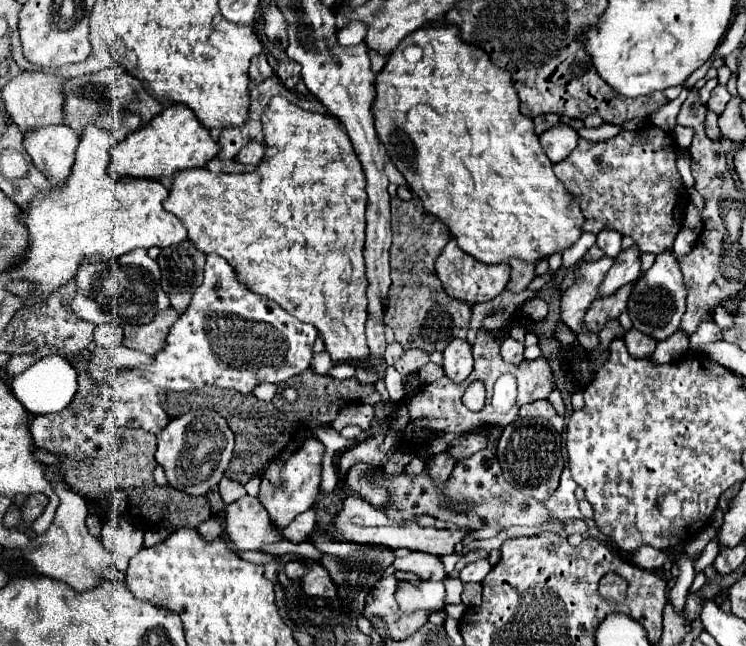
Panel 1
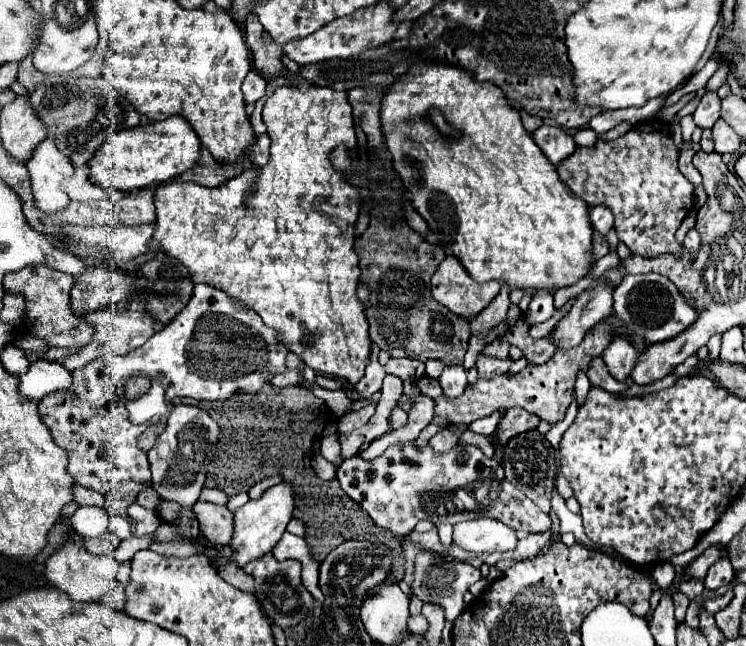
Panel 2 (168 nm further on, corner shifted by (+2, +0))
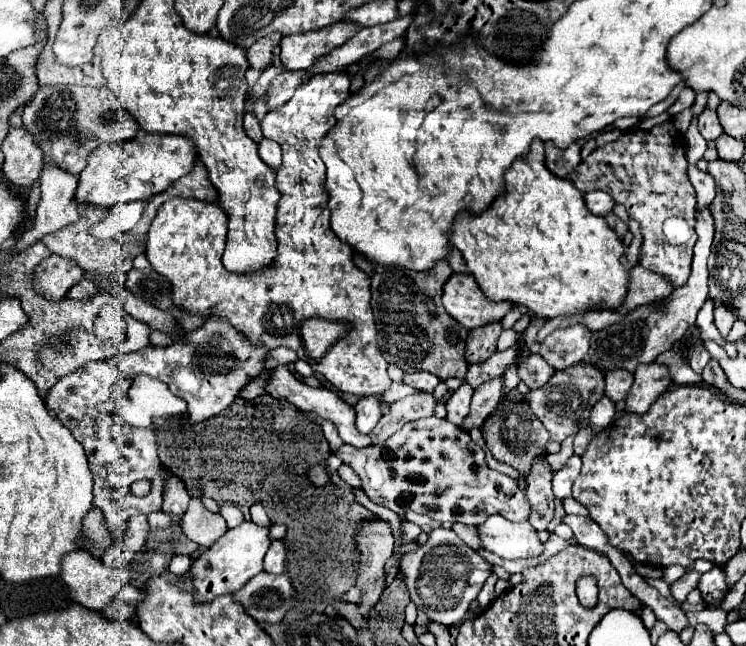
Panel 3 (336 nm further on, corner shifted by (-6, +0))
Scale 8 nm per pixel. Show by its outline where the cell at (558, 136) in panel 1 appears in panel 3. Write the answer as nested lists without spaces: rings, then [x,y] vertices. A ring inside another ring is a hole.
[[[545,143],[545,165],[557,177],[567,177],[581,161],[581,147],[573,143],[567,149],[557,149],[551,143]]]

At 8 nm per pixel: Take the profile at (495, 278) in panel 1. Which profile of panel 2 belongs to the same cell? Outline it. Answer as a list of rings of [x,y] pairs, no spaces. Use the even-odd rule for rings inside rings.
[[[455,255],[445,257],[431,279],[433,297],[465,319],[479,315],[499,293],[499,289],[499,281],[477,283]]]

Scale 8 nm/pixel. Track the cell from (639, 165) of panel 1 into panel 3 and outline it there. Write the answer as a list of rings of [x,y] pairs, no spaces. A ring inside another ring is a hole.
[[[671,121],[655,125],[651,131],[629,131],[617,141],[597,147],[587,159],[569,175],[573,185],[587,191],[605,191],[617,203],[627,207],[629,217],[641,225],[641,259],[639,265],[663,275],[673,287],[687,283],[695,233],[695,189],[687,179],[687,159],[683,137]]]

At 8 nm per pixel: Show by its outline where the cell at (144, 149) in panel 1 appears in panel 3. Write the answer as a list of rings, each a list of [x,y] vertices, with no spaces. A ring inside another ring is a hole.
[[[147,133],[127,143],[101,145],[91,151],[87,167],[79,175],[75,201],[89,203],[95,207],[113,207],[117,203],[145,201],[157,193],[163,193],[173,181],[189,173],[193,163],[195,163],[195,147],[191,139],[179,135]]]

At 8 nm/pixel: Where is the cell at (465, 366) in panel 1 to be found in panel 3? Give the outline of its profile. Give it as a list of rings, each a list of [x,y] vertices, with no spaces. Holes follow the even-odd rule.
[[[469,383],[461,385],[457,391],[451,393],[451,397],[447,399],[447,419],[457,425],[463,427],[463,419],[469,413],[469,403],[471,403],[471,395],[473,395],[473,387]]]

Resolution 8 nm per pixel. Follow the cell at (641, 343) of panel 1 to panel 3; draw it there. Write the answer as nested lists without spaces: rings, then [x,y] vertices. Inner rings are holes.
[[[625,369],[611,371],[605,377],[605,397],[619,403],[619,401],[625,399],[631,385],[633,385],[633,375],[629,371],[625,371]]]

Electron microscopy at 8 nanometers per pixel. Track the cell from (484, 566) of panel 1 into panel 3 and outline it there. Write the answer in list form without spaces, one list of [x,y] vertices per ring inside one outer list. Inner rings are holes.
[[[443,527],[431,531],[427,543],[423,543],[423,545],[419,545],[415,551],[403,555],[403,559],[401,559],[401,563],[399,563],[399,569],[401,569],[401,575],[403,575],[405,587],[407,587],[407,591],[409,591],[409,597],[411,597],[411,601],[417,605],[417,609],[421,609],[423,613],[427,613],[427,617],[429,617],[431,621],[441,623],[441,625],[447,625],[447,627],[457,625],[457,623],[463,619],[463,615],[469,611],[471,601],[477,599],[477,595],[479,595],[479,591],[481,591],[485,579],[491,575],[491,565],[489,565],[477,551],[469,549],[469,547],[455,535],[453,529],[443,529]],[[425,555],[429,555],[429,559],[433,559],[433,561],[427,563],[427,565],[429,565],[429,571],[423,573]]]

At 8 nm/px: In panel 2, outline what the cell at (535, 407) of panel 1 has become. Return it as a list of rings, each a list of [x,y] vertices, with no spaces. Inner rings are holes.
[[[523,407],[507,409],[497,427],[497,439],[501,441],[501,445],[505,445],[513,435],[535,429],[539,423],[541,419],[537,419],[537,415],[529,415]]]

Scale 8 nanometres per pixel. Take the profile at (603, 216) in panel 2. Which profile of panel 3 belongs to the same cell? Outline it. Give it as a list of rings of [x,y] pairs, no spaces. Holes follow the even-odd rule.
[[[593,191],[593,193],[585,193],[585,205],[593,215],[607,215],[609,211],[613,211],[615,201],[603,191]]]

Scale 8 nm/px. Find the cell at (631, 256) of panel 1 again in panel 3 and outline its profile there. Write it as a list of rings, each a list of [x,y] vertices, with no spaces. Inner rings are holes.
[[[573,325],[567,329],[557,329],[551,335],[547,335],[541,343],[539,355],[555,371],[563,371],[583,361],[585,353],[589,351],[589,343],[591,331],[585,325]]]

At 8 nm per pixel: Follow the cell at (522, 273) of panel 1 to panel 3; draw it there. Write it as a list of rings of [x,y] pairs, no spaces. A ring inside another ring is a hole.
[[[489,323],[479,329],[471,329],[467,343],[465,343],[465,361],[467,365],[483,363],[495,353],[497,337],[501,333],[501,323]]]

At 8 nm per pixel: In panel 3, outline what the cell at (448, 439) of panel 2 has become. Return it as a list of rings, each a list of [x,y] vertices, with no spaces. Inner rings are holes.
[[[493,379],[475,389],[473,401],[471,401],[471,411],[463,425],[465,431],[469,431],[473,427],[481,427],[483,421],[487,419],[487,415],[491,415],[495,411],[495,407],[501,401],[501,385],[503,385],[503,379]]]

